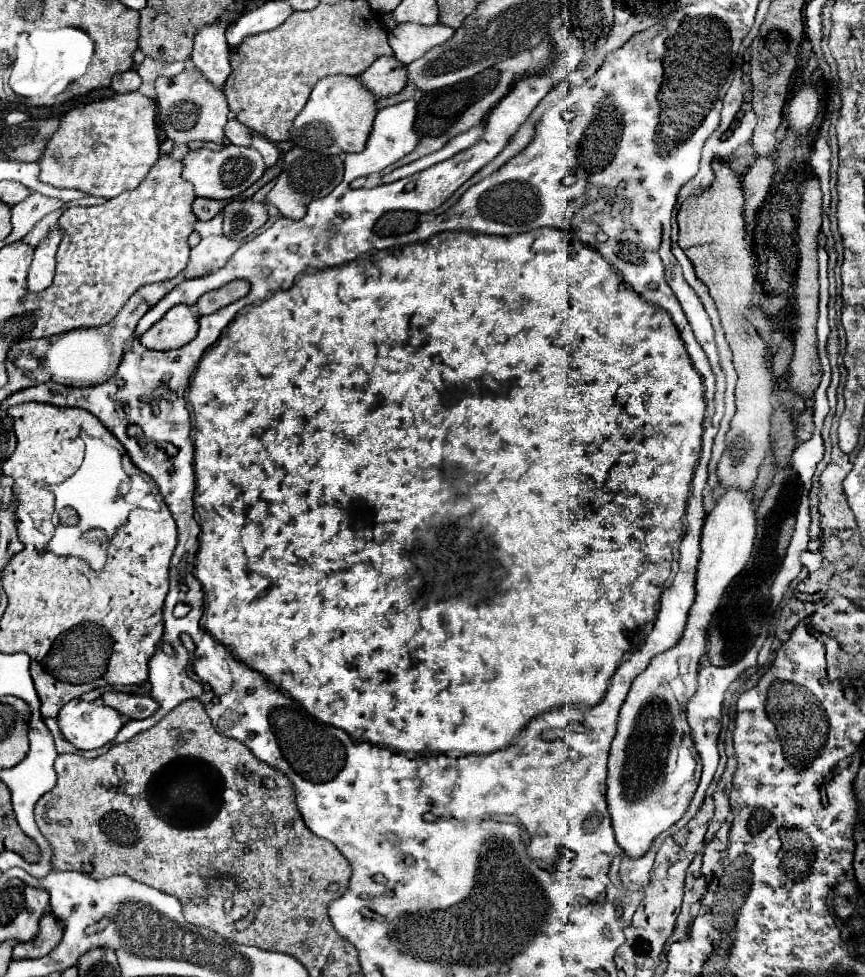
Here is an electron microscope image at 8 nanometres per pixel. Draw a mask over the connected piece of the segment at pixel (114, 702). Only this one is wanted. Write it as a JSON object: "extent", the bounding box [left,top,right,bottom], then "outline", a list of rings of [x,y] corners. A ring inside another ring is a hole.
{"extent":[101,690,159,720],"outline":[[[109,690],[101,698],[107,706],[113,706],[123,716],[137,718],[137,720],[149,718],[159,710],[159,702],[155,702],[151,696],[137,696],[137,694],[123,694],[123,692]]]}

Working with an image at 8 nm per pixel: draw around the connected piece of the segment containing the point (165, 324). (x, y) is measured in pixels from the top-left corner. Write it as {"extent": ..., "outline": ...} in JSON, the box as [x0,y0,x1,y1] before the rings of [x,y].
{"extent":[139,306,199,350],"outline":[[[173,306],[157,324],[153,324],[139,340],[149,350],[173,350],[185,346],[197,336],[199,324],[189,306]]]}

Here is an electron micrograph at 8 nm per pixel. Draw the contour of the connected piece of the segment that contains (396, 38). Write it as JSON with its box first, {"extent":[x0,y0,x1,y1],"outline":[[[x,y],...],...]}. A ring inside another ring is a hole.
{"extent":[389,22,453,64],"outline":[[[405,22],[405,24],[395,26],[389,32],[389,46],[393,48],[395,56],[401,62],[409,64],[421,58],[433,46],[447,42],[451,36],[453,36],[453,30],[441,24],[423,26],[417,22]]]}

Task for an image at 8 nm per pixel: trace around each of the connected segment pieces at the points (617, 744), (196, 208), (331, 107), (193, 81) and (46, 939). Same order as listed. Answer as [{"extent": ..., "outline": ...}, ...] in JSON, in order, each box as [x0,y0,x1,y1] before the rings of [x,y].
[{"extent":[607,490,755,858],"outline":[[[727,490],[713,512],[707,516],[701,536],[701,556],[697,564],[697,596],[689,610],[689,620],[685,626],[685,632],[681,640],[671,648],[651,658],[649,666],[635,678],[627,700],[621,706],[619,722],[617,722],[617,736],[611,744],[609,754],[609,776],[607,776],[607,808],[611,814],[611,826],[615,832],[615,840],[619,848],[629,858],[641,858],[651,846],[653,840],[665,832],[669,826],[673,826],[677,820],[683,818],[693,792],[697,790],[697,780],[701,776],[701,768],[697,762],[695,752],[689,748],[689,726],[687,726],[687,714],[685,704],[689,698],[697,692],[697,672],[699,672],[699,660],[705,654],[707,648],[707,628],[721,604],[721,598],[729,584],[735,580],[739,572],[747,566],[747,560],[751,558],[755,540],[755,500],[753,492],[737,492]]]},{"extent":[193,198,225,220],"outline":[[[195,198],[193,202],[193,212],[199,220],[211,220],[213,216],[217,216],[221,212],[225,202],[221,200],[207,200],[207,198]]]},{"extent":[291,74,377,154],"outline":[[[337,74],[319,80],[299,116],[291,128],[291,140],[297,146],[309,148],[321,154],[347,154],[361,152],[371,132],[371,124],[377,116],[377,98],[369,88],[361,84],[359,78]]]},{"extent":[157,68,227,144],"outline":[[[185,68],[181,74],[171,78],[157,78],[157,102],[159,102],[159,118],[161,126],[165,128],[167,138],[175,144],[189,144],[193,140],[203,142],[223,142],[223,128],[227,124],[227,96],[221,88],[213,86],[203,72],[197,68]]]},{"extent":[13,914,63,960],"outline":[[[45,914],[39,922],[39,934],[25,944],[17,944],[13,948],[13,960],[35,960],[47,956],[63,938],[63,928],[53,918],[53,914]]]}]

